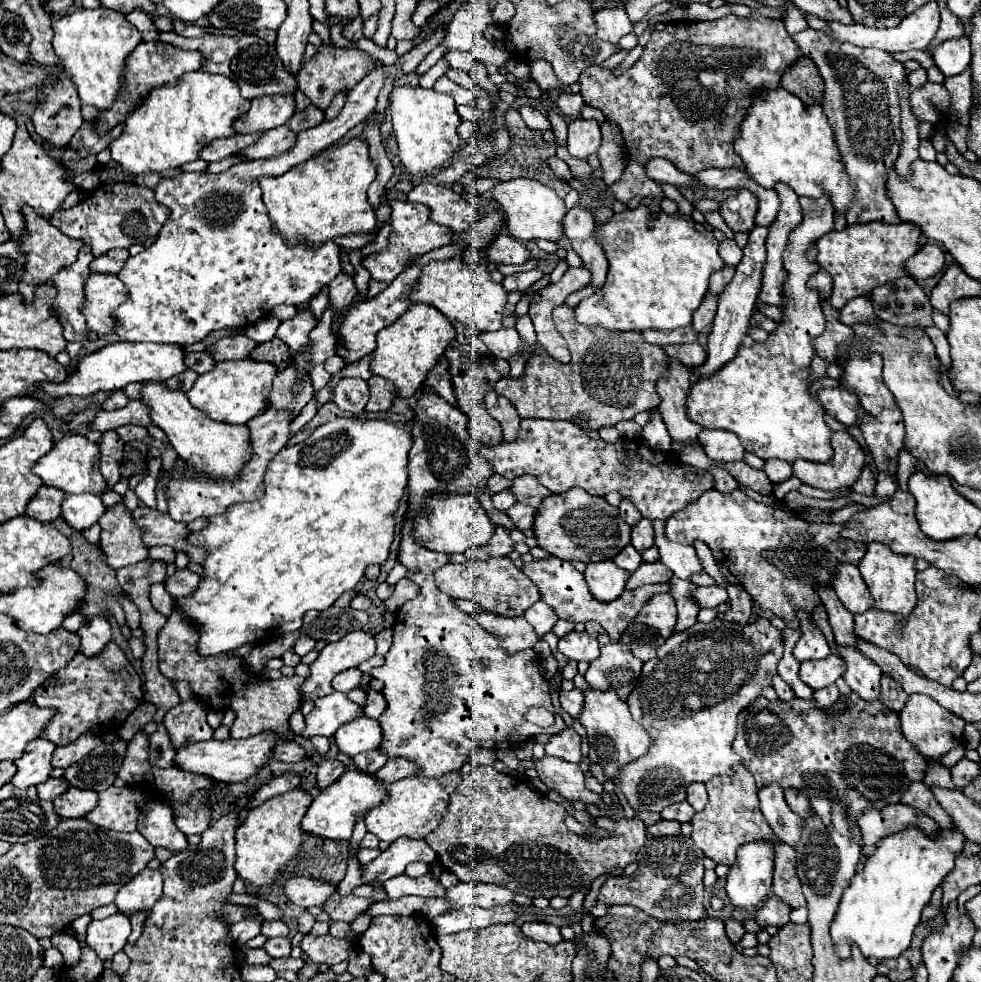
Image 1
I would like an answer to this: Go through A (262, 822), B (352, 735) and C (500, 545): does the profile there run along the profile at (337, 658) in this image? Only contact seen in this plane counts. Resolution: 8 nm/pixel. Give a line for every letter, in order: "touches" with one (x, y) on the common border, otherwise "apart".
A: apart
B: apart
C: apart

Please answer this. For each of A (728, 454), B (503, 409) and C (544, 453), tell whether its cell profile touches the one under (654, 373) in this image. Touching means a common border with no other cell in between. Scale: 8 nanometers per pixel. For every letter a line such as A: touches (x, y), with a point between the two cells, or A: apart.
A: apart
B: touches (508, 401)
C: touches (547, 419)

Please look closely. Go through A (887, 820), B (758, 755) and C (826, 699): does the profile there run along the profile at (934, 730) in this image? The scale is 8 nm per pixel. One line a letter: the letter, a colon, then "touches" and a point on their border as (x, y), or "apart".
A: apart
B: touches (909, 739)
C: apart

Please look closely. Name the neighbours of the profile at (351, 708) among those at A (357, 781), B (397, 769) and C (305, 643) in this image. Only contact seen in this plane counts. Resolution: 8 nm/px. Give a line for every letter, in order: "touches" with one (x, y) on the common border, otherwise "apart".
A: apart
B: apart
C: apart

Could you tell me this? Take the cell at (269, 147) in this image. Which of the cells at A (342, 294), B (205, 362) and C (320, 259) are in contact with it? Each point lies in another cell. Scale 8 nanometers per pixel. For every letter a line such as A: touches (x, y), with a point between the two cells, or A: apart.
A: apart
B: apart
C: touches (276, 156)

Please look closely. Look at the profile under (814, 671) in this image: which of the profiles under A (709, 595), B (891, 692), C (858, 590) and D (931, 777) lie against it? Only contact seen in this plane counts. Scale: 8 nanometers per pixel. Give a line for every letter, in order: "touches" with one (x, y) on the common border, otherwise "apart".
A: apart
B: apart
C: apart
D: apart

